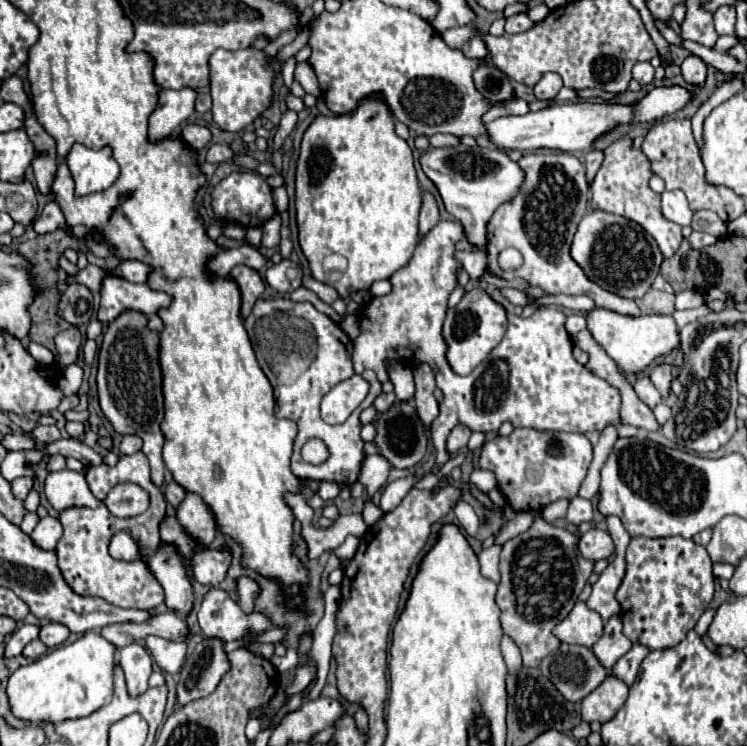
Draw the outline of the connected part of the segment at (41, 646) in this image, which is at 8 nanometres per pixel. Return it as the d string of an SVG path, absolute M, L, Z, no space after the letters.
M41 639L31 641L31 643L23 649L23 655L25 655L27 659L37 659L37 657L41 657L41 655L45 655L45 653L47 653L47 645L45 645Z

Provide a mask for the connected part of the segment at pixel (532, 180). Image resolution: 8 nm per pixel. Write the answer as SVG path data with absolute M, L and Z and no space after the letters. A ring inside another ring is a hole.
M525 153L519 161L527 177L521 185L517 197L501 205L487 225L489 239L489 271L503 279L521 277L531 285L541 287L545 293L565 293L565 295L587 295L597 307L641 317L641 309L633 299L617 297L601 289L597 283L589 281L583 269L571 259L569 245L573 233L577 231L577 221L587 211L589 185L585 177L585 165L569 153ZM507 247L515 247L523 255L523 265L515 271L503 271L499 267L499 253Z

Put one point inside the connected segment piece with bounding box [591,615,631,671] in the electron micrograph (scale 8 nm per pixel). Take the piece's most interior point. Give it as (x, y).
(613, 644)

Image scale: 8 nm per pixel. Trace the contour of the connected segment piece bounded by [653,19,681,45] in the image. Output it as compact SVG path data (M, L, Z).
M653 19L655 21L655 27L659 29L659 33L665 37L665 41L667 43L673 43L673 45L681 45L681 37L677 37L677 33L671 29L671 27L667 27L663 21L657 21L657 19Z

